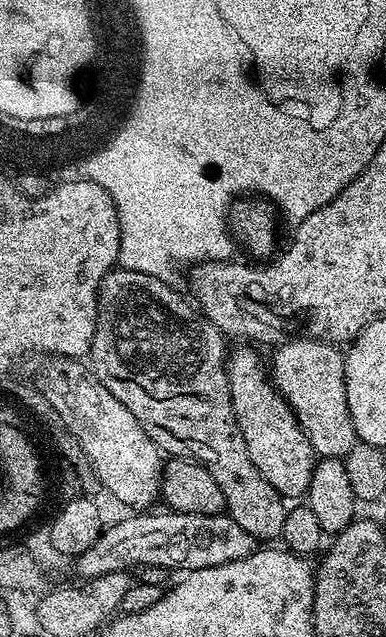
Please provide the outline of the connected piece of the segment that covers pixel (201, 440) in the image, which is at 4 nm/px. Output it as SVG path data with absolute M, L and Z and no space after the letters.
M120 266L114 267L112 272L108 272L105 275L97 291L97 321L95 322L95 334L93 335L93 341L87 353L88 359L93 359L93 362L91 361L91 369L94 375L105 384L107 390L109 390L127 410L133 413L139 422L139 426L147 432L166 457L193 460L207 469L211 474L211 478L215 478L215 482L219 482L219 490L223 490L225 512L230 518L234 519L247 534L253 536L257 542L268 541L265 540L268 536L273 536L273 538L280 537L281 523L287 511L287 504L283 497L275 490L275 486L271 486L271 482L267 482L267 478L263 478L263 474L259 474L259 466L255 466L255 462L251 462L251 454L247 451L247 442L243 442L243 434L237 425L235 410L231 402L229 370L227 367L227 347L225 348L225 343L227 343L226 337L204 314L195 310L194 305L190 303L188 299L185 301L171 285L172 283L160 280L158 276L139 274L135 270L127 270Z

